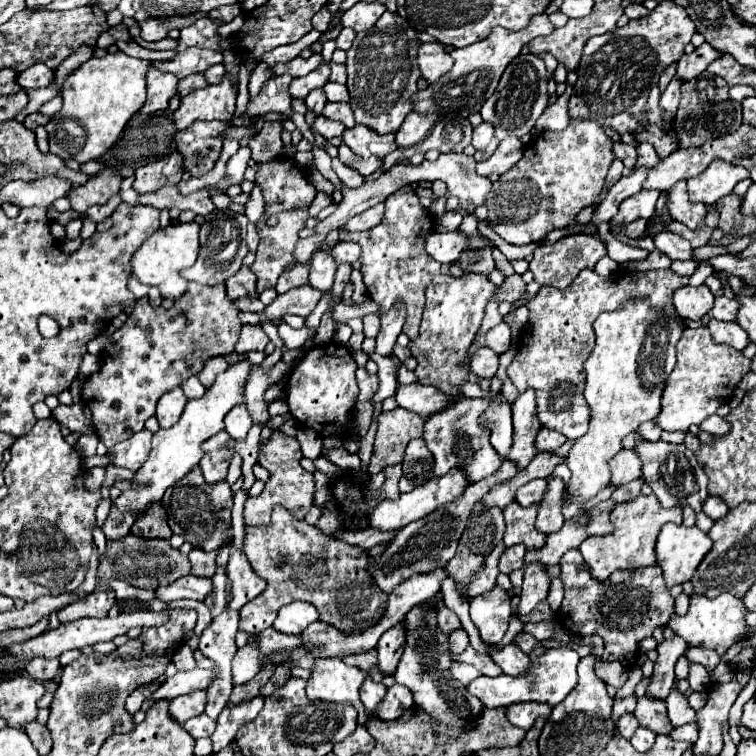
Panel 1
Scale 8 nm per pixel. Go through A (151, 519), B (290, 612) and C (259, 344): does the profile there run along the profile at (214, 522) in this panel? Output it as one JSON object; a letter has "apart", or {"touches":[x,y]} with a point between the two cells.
{"A":{"touches":[166,517]},"B":"apart","C":"apart"}

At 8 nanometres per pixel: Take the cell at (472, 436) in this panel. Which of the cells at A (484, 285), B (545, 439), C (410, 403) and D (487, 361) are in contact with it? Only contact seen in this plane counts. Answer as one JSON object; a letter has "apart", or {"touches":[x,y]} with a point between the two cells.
{"A":{"touches":[455,401]},"B":"apart","C":{"touches":[436,412]},"D":"apart"}

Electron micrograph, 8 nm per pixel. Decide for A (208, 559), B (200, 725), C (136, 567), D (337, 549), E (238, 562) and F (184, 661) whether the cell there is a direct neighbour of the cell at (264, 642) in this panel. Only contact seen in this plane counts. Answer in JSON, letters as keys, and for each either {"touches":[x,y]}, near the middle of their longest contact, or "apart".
{"A":"apart","B":"apart","C":"apart","D":{"touches":[263,629]},"E":"apart","F":"apart"}

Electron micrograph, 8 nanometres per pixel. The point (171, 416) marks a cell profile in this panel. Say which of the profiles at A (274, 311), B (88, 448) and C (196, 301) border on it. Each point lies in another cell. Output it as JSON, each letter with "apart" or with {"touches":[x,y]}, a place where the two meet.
{"A":"apart","B":"apart","C":{"touches":[162,396]}}

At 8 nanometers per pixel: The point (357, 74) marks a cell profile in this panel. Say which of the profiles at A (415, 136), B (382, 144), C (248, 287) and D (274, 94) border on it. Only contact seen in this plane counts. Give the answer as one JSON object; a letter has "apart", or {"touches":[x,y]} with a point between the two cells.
{"A":{"touches":[402,122]},"B":{"touches":[374,130]},"C":"apart","D":"apart"}

